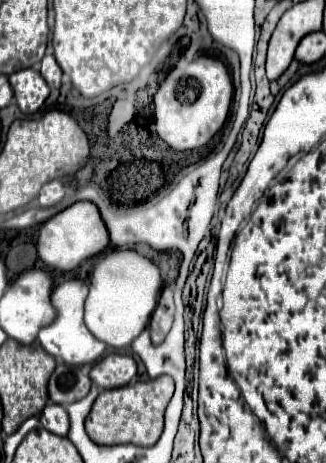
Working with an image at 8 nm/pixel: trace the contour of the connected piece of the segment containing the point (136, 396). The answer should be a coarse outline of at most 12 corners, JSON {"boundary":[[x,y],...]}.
{"boundary":[[173,378],[103,390],[85,430],[95,444],[153,446]]}

